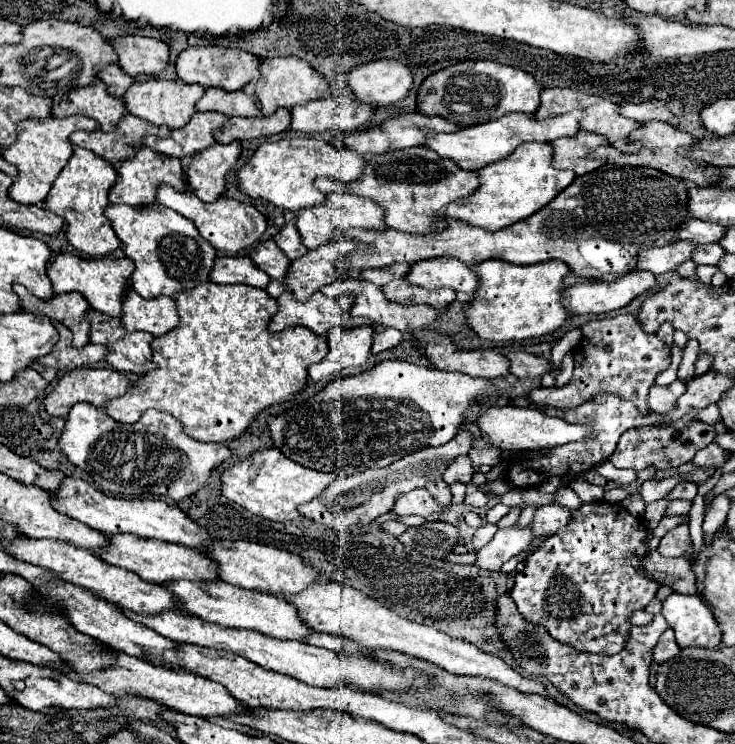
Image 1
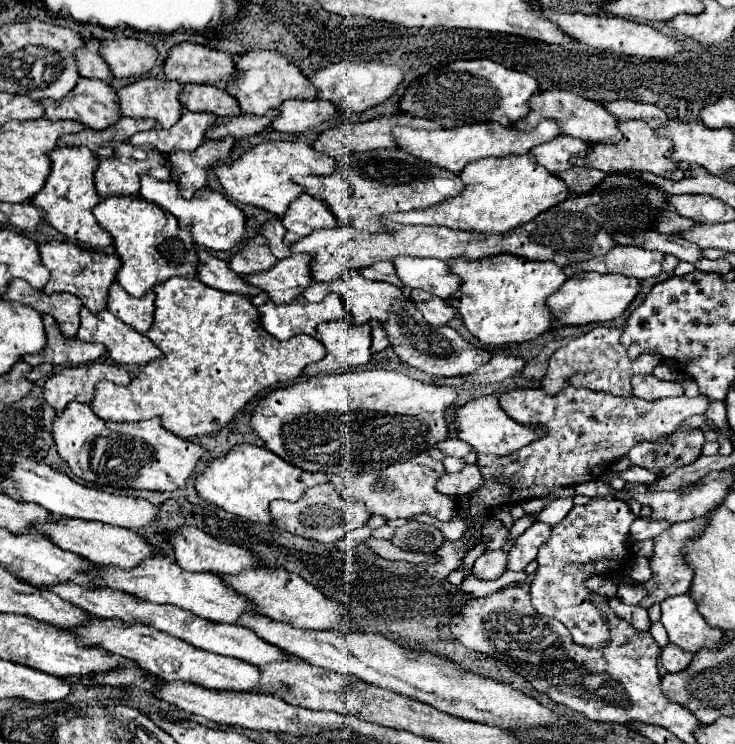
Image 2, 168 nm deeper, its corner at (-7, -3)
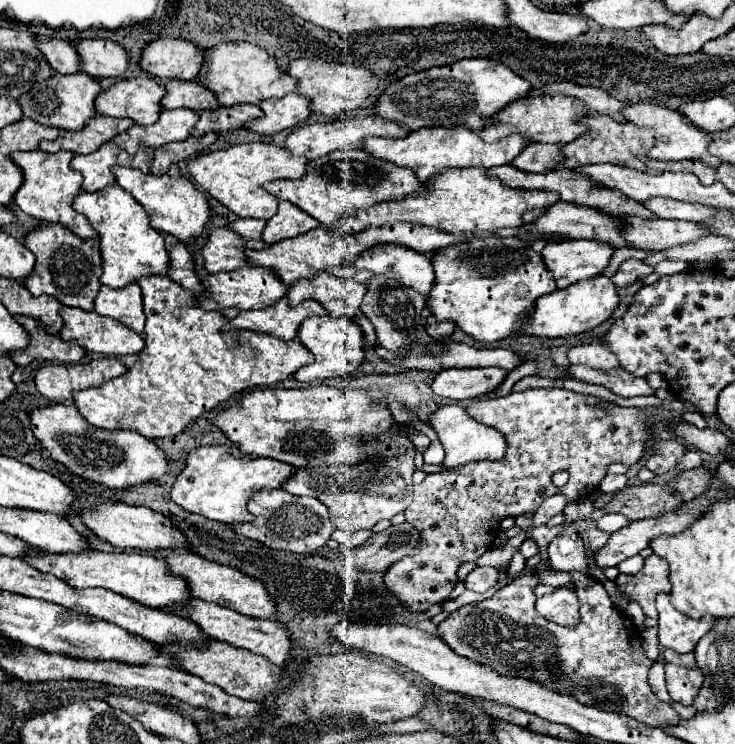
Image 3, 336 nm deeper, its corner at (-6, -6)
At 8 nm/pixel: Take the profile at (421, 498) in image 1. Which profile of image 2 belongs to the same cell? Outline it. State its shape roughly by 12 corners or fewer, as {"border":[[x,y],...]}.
{"border":[[393,464],[329,476],[345,500],[387,520],[425,512],[447,522],[455,498],[435,492],[437,472]]}

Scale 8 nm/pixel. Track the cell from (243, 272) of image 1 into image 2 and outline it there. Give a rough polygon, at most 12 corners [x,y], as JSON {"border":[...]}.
{"border":[[199,248],[197,278],[215,290],[255,296],[225,260]]}

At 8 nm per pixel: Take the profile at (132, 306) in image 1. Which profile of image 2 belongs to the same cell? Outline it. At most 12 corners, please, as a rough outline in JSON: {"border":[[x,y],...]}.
{"border":[[109,286],[107,310],[145,334],[153,324],[155,298],[129,296]]}

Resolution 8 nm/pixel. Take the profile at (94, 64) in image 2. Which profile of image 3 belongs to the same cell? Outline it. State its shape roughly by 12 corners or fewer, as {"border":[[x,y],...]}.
{"border":[[62,39],[40,43],[48,63],[62,75],[82,73],[82,59]]}

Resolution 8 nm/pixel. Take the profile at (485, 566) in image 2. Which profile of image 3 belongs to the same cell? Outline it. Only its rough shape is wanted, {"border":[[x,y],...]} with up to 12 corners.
{"border":[[476,567],[464,579],[466,589],[488,591],[498,581],[496,567]]}

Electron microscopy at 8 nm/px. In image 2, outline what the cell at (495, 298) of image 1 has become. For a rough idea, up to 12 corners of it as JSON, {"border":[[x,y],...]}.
{"border":[[519,256],[451,260],[449,300],[487,346],[551,328],[567,280]]}

